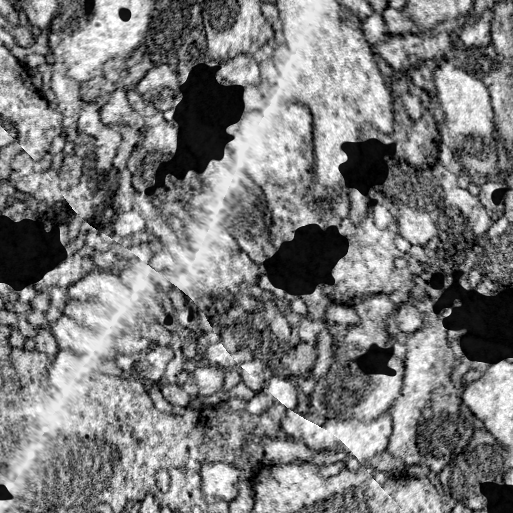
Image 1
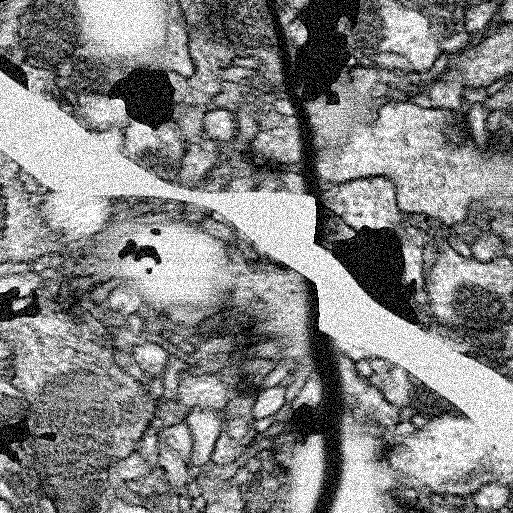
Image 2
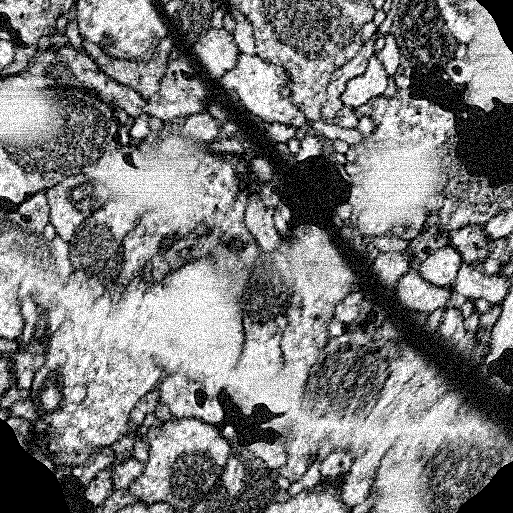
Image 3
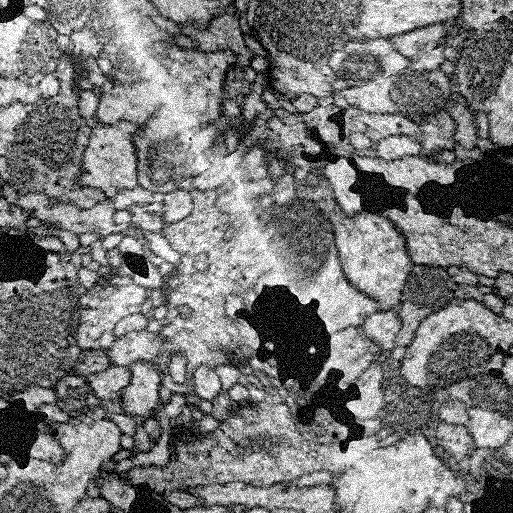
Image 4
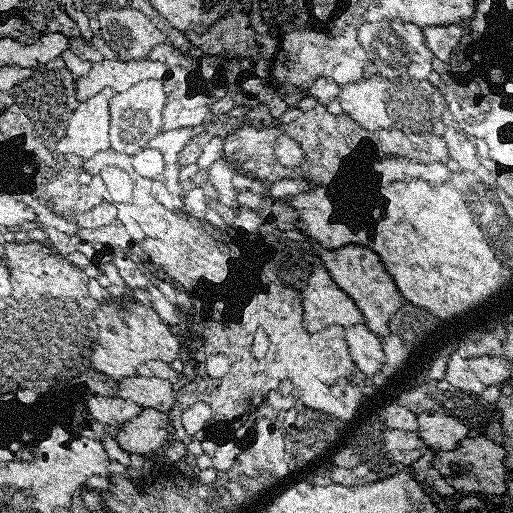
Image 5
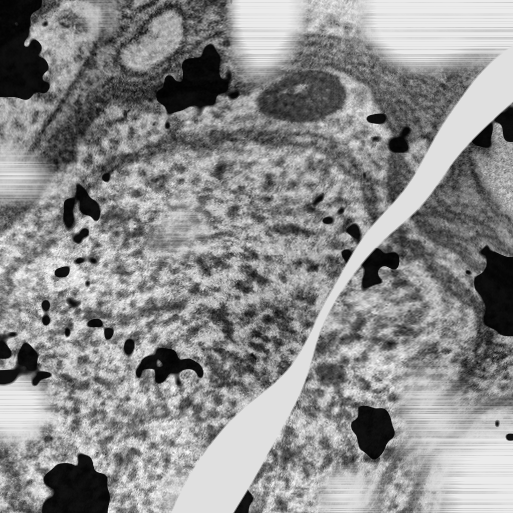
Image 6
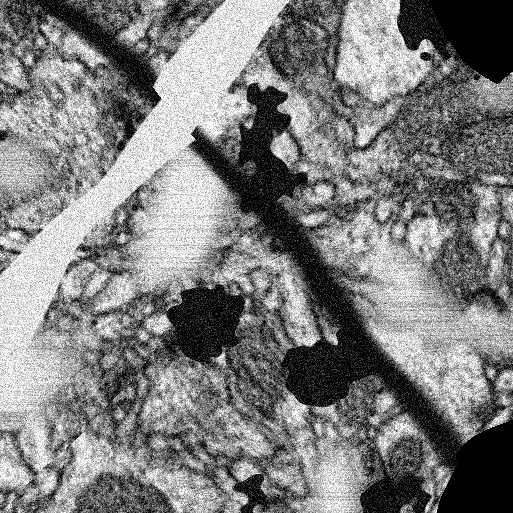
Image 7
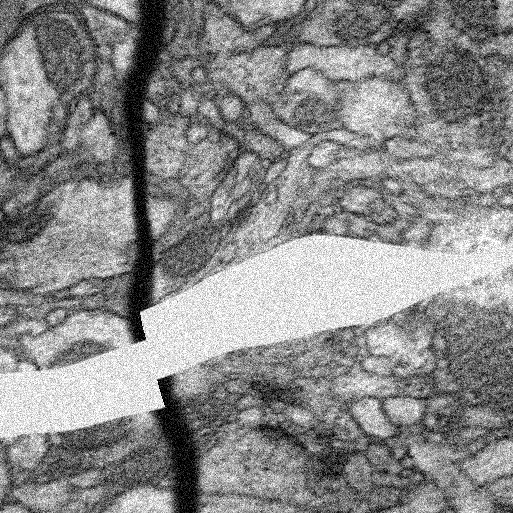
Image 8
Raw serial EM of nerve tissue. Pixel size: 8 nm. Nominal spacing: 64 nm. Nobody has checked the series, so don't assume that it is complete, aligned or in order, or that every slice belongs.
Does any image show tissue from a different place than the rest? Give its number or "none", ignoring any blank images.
6

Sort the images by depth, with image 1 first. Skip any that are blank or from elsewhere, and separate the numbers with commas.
1, 7, 2, 3, 8, 4, 5

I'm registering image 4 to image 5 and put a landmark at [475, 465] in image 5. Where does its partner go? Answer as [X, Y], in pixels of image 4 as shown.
[507, 465]

